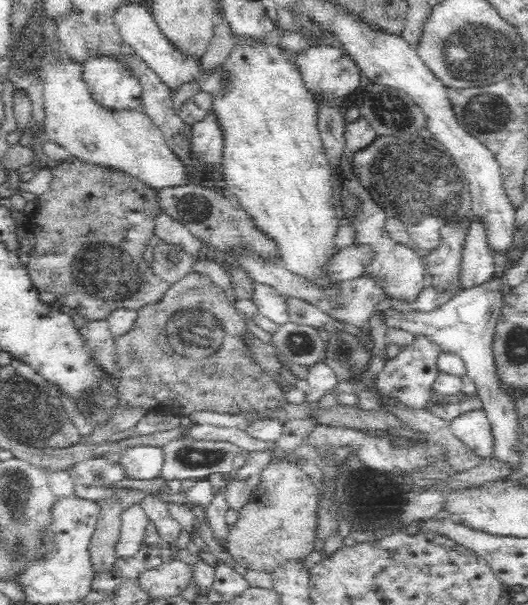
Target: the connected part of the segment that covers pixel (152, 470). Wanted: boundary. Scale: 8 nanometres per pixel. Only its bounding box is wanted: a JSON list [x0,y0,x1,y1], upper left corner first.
[119,444,163,480]

